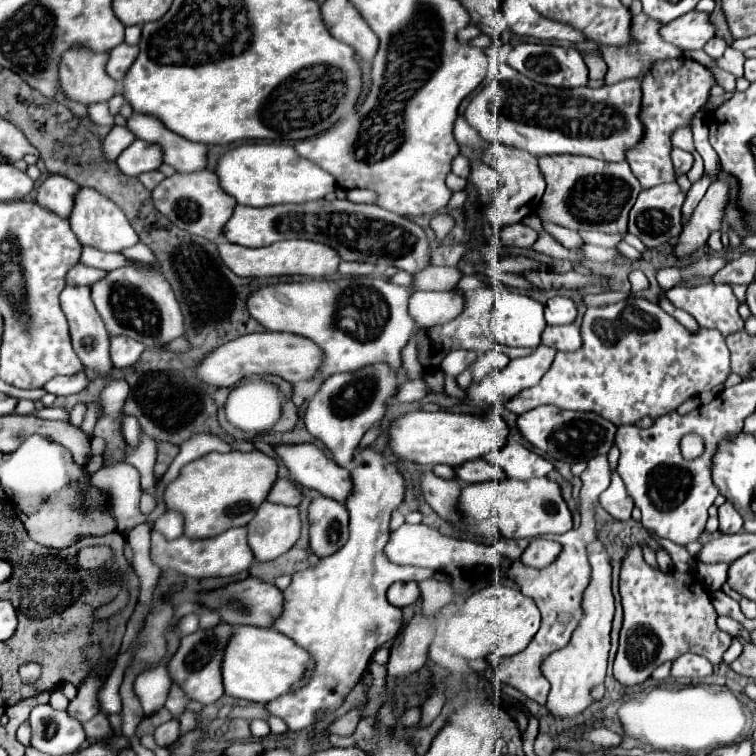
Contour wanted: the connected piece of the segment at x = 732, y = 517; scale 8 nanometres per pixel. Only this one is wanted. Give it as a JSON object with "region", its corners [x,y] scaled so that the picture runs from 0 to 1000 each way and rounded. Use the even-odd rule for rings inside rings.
{"region":[[[963,663],[950,671],[950,687],[952,687],[952,705],[979,705],[981,702],[981,684]]]}

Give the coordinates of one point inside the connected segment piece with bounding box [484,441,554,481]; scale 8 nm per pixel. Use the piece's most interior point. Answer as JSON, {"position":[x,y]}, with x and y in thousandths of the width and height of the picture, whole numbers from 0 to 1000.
{"position":[684,611]}

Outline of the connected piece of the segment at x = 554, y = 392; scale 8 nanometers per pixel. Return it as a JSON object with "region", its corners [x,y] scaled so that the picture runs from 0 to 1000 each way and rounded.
{"region":[[[849,393],[825,396],[802,406],[780,406],[772,414],[770,430],[770,459],[759,467],[735,467],[730,485],[714,501],[712,509],[693,515],[680,528],[669,533],[669,541],[688,549],[712,536],[735,536],[741,541],[759,544],[783,544],[807,554],[815,565],[836,562],[849,552],[873,552],[886,544],[894,544],[899,533],[910,525],[939,517],[942,512],[960,504],[966,496],[966,464],[958,454],[958,446],[950,438],[923,435],[913,440],[892,419],[886,419],[870,401],[862,401]]]}

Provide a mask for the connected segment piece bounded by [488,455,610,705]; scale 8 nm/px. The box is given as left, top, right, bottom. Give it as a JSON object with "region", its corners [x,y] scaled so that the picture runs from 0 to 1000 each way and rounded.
{"region":[[[791,602],[778,612],[778,620],[770,626],[770,639],[772,642],[770,642],[770,649],[767,649],[767,660],[770,660],[767,697],[757,700],[757,702],[749,702],[749,705],[735,710],[735,716],[743,721],[743,729],[728,750],[706,753],[706,750],[698,750],[698,747],[688,745],[688,734],[693,731],[690,724],[693,724],[693,716],[696,716],[696,724],[698,724],[698,713],[688,713],[688,716],[685,713],[677,716],[677,713],[667,713],[667,710],[656,713],[656,729],[661,729],[664,737],[675,739],[672,755],[663,758],[656,767],[660,769],[661,765],[675,766],[675,769],[687,774],[694,788],[704,790],[714,807],[716,824],[706,845],[701,848],[701,853],[693,861],[688,861],[683,866],[675,866],[675,869],[667,869],[667,872],[661,872],[659,866],[648,866],[646,874],[648,874],[659,901],[683,909],[685,914],[690,914],[701,925],[712,927],[714,933],[722,930],[722,919],[728,914],[725,898],[714,890],[714,877],[717,877],[717,872],[722,872],[722,866],[728,866],[730,861],[749,853],[749,848],[754,845],[757,835],[762,832],[762,827],[770,816],[767,787],[770,787],[770,779],[780,769],[780,747],[778,747],[778,737],[775,737],[775,721],[786,716],[786,676],[783,676],[783,668],[791,663],[794,652],[807,642],[804,602]]]}

